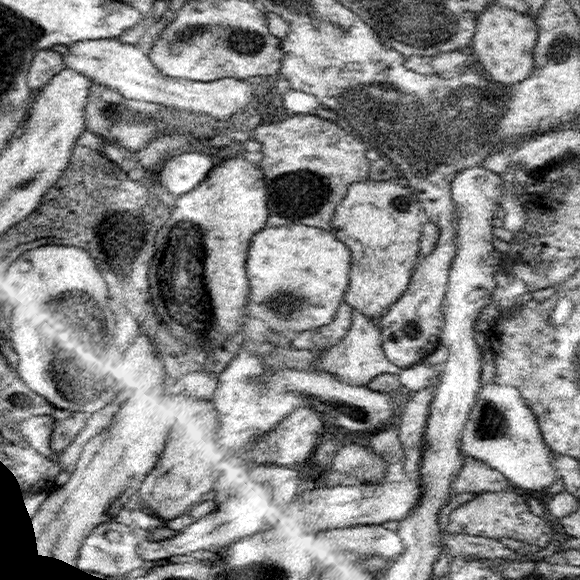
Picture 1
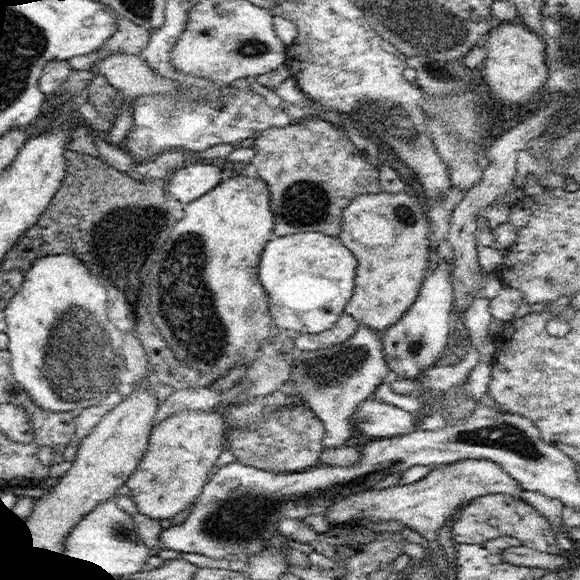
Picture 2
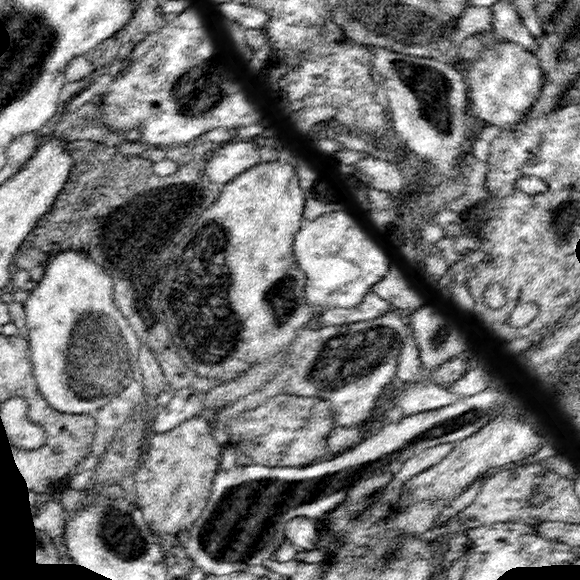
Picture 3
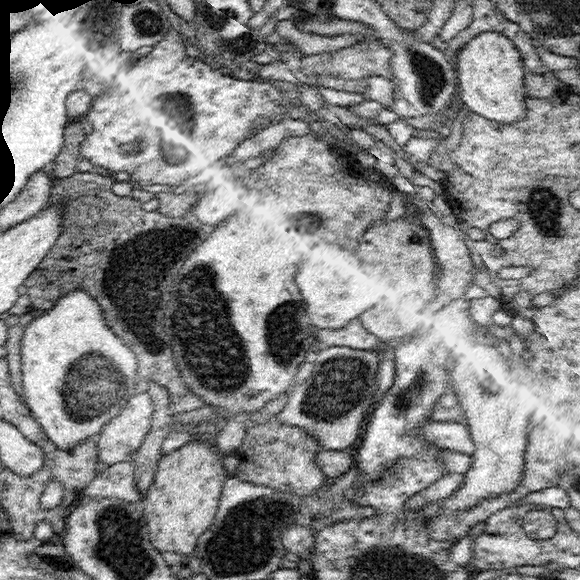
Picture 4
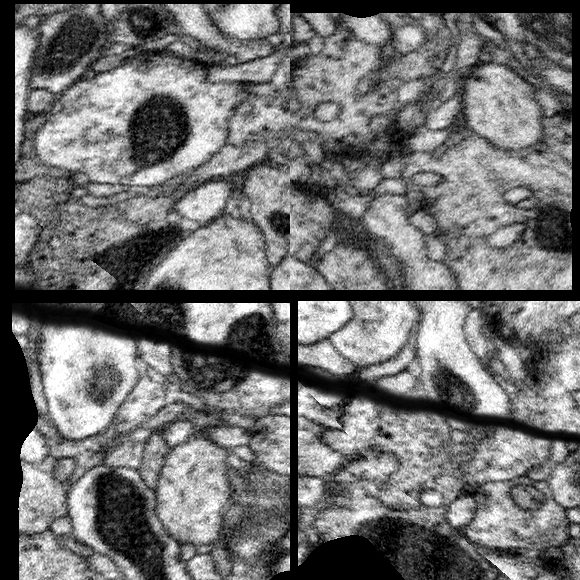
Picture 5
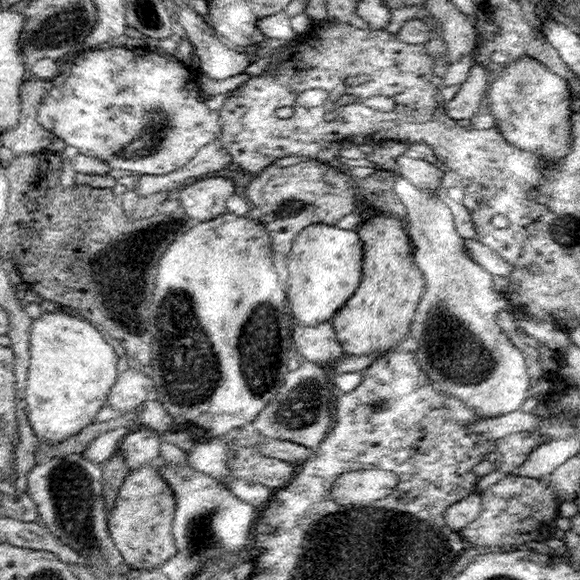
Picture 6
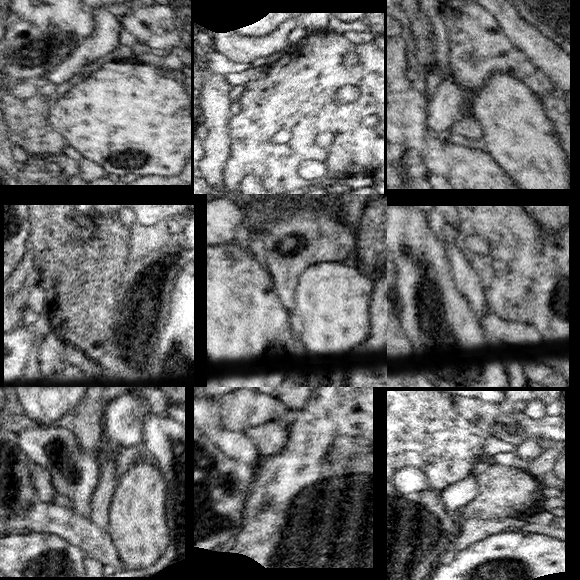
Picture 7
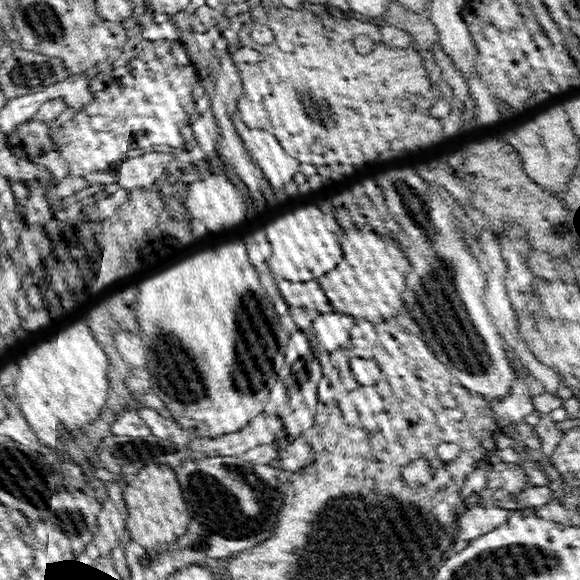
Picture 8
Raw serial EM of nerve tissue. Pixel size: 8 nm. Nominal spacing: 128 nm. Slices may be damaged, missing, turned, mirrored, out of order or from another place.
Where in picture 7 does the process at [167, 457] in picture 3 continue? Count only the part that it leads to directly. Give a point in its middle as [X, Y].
[136, 521]

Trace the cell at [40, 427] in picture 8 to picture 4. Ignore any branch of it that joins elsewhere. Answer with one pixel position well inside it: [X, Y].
[76, 377]

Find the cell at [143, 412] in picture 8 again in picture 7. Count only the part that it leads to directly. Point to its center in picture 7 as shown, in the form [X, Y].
[202, 504]

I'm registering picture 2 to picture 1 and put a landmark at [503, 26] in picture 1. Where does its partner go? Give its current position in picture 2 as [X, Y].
[510, 32]

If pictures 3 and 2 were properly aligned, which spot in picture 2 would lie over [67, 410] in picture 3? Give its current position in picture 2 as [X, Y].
[50, 412]

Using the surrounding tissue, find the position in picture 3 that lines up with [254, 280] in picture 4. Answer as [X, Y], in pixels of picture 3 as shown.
[257, 250]

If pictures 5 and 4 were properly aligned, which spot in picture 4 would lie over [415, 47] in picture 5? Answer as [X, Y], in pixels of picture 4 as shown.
[408, 17]

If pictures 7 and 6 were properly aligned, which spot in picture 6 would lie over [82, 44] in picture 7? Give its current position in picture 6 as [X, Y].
[84, 29]

